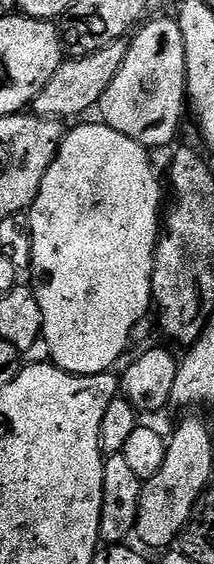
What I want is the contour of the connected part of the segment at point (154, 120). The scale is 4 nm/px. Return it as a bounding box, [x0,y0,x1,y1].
[99,16,187,151]

